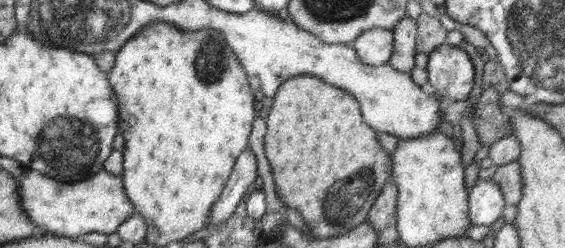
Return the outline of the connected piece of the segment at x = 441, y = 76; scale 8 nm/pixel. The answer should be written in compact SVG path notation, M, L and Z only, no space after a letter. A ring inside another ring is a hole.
M443 43L428 57L428 81L437 96L452 101L468 100L474 85L474 64L468 53L460 46Z

